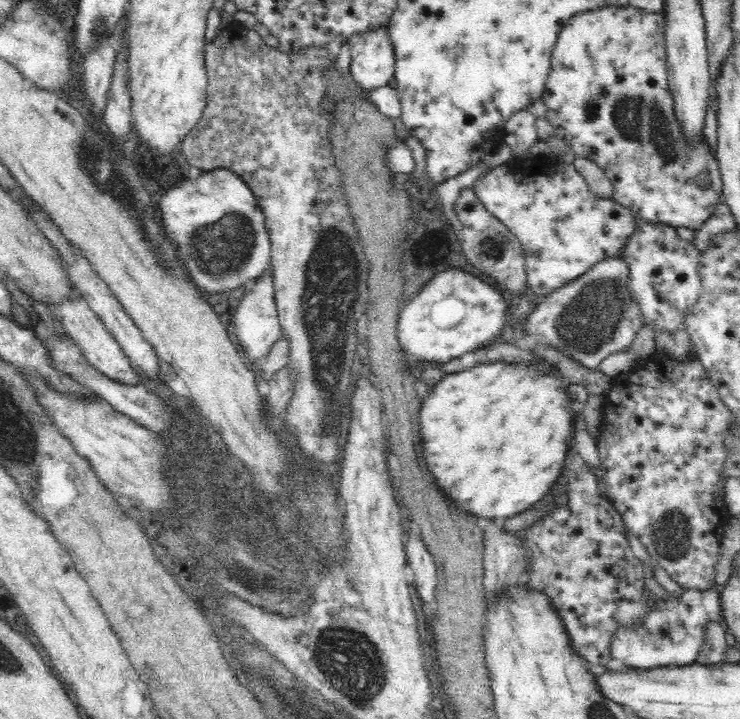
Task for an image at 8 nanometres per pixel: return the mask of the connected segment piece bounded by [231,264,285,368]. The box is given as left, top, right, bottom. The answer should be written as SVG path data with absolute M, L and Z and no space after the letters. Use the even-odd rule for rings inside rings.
M272 264L258 275L255 286L245 293L244 298L238 303L236 313L231 317L236 327L236 334L242 346L248 351L248 357L252 359L253 367L266 364L273 347L281 340L285 333L285 327L280 321L280 309L276 303L276 287L274 287L274 269Z

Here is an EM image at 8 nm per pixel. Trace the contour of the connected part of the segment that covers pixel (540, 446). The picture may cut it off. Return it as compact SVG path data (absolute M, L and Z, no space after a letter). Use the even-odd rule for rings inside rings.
M530 360L530 362L496 362L478 363L474 368L464 368L462 372L447 374L438 384L431 387L432 396L425 400L422 412L422 433L424 433L424 443L426 443L426 459L431 470L439 479L439 484L450 493L450 497L460 505L468 507L470 512L474 511L478 516L486 519L499 520L507 519L516 513L531 509L540 502L546 494L552 492L559 483L561 475L565 472L568 452L573 452L570 448L576 436L576 412L574 412L574 400L570 396L570 382L561 374L561 368L556 364L551 364L546 360Z

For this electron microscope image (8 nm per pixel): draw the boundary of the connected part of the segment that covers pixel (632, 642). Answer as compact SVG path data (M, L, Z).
M710 588L696 592L685 590L681 598L672 597L668 601L652 598L654 605L660 601L660 608L648 616L645 626L634 630L620 630L614 644L612 656L616 663L634 668L684 670L696 666L700 654L707 643L708 628L712 624L724 624L720 588Z

